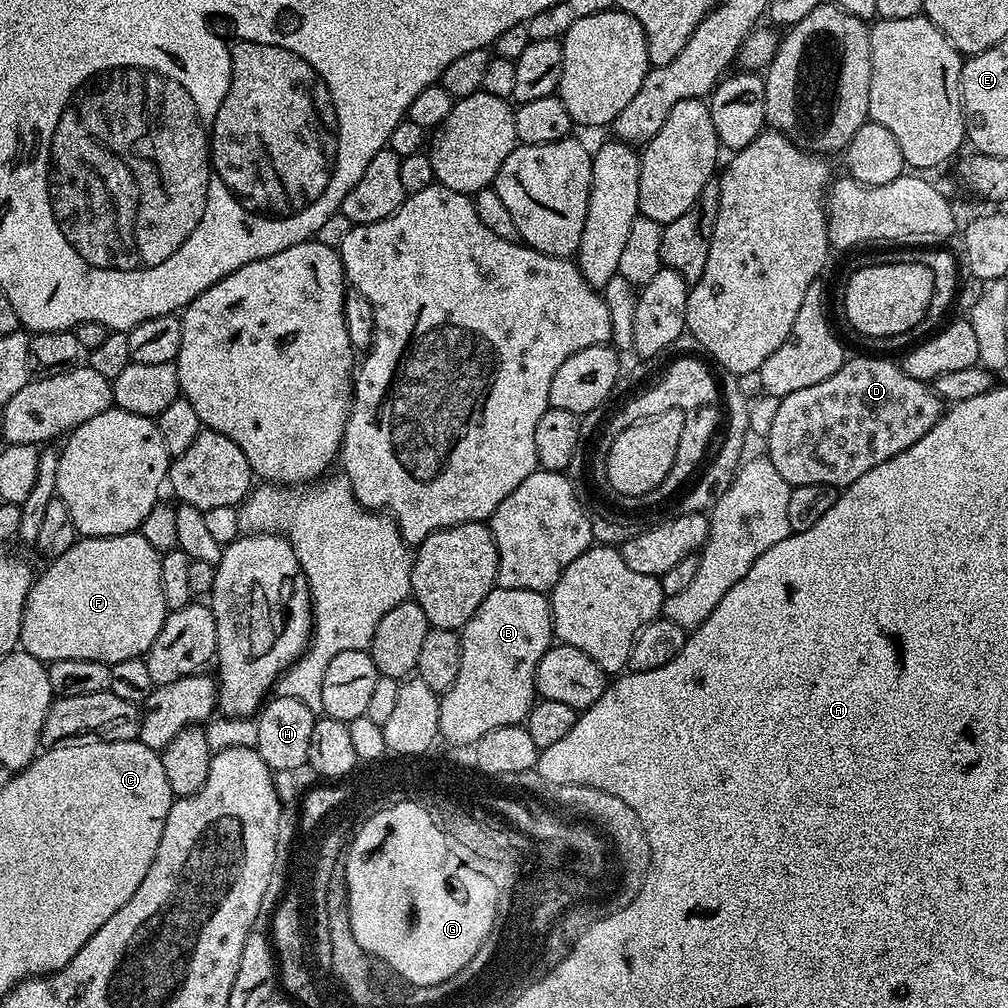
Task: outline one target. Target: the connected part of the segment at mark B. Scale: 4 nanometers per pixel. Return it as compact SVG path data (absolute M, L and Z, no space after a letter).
M497 586L490 594L486 594L486 598L482 598L482 606L474 610L470 622L466 622L460 632L462 662L458 666L458 678L454 678L448 691L440 696L440 736L443 743L475 746L481 738L490 734L490 730L511 724L523 725L538 699L538 662L542 662L542 654L546 654L553 643L552 605L545 593Z

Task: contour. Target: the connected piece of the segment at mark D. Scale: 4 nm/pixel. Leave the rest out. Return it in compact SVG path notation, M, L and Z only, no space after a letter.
M862 354L845 359L844 365L826 382L806 386L793 394L781 397L773 425L768 431L766 455L774 470L792 487L798 485L826 485L843 490L862 478L866 470L874 470L882 462L894 458L902 450L914 446L941 418L942 401L935 387L923 380L910 378L899 363L891 364L888 358L876 354Z

